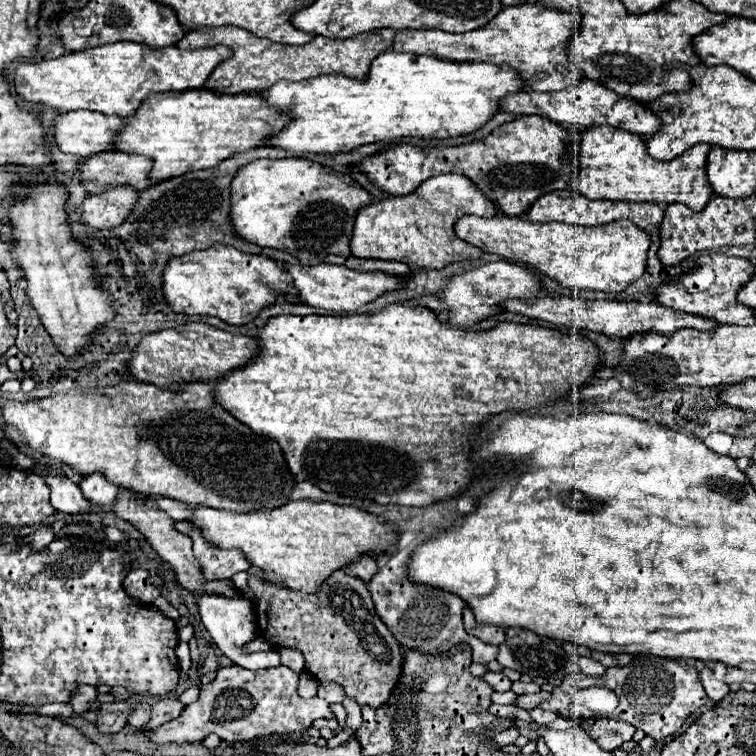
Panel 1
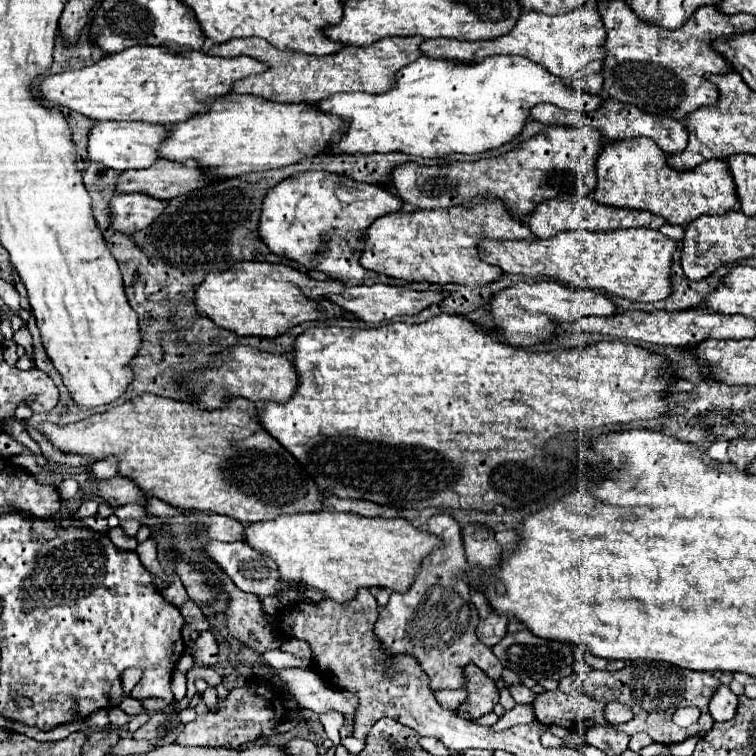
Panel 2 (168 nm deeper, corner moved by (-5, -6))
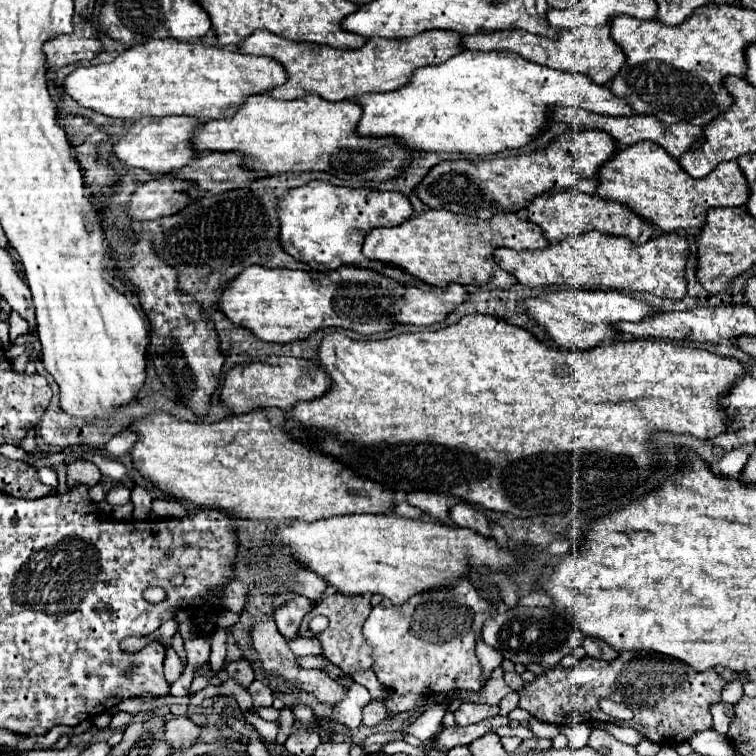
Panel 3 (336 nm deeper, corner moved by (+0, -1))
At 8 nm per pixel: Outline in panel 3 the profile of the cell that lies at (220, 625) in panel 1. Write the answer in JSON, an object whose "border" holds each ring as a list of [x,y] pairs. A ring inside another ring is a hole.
{"border":[[[352,682],[346,690],[342,700],[338,700],[336,704],[330,706],[332,716],[330,720],[346,726],[348,730],[354,730],[362,724],[362,706],[366,706],[372,700],[372,696],[368,694],[368,690],[356,682]]]}

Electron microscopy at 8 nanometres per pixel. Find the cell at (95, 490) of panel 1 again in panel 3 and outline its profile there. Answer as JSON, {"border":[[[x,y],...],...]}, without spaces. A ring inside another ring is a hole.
{"border":[[[122,430],[120,434],[116,434],[116,436],[104,446],[104,452],[106,452],[108,458],[120,460],[120,458],[132,448],[134,442],[136,442],[136,434],[130,432],[130,430]]]}

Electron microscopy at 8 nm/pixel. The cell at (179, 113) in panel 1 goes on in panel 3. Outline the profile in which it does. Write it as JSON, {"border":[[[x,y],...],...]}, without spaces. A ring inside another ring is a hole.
{"border":[[[268,94],[248,96],[230,118],[208,120],[192,132],[196,152],[240,152],[244,168],[252,172],[280,174],[324,170],[344,180],[390,180],[408,164],[412,152],[400,150],[396,142],[372,142],[356,134],[360,106],[350,100],[328,102],[318,96],[306,100],[274,100]]]}

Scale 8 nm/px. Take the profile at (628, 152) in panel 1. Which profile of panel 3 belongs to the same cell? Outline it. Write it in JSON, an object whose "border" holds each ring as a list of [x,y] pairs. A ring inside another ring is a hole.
{"border":[[[652,140],[616,150],[614,156],[602,164],[598,182],[596,194],[600,198],[630,206],[636,214],[658,226],[662,232],[672,232],[678,228],[702,228],[708,208],[742,206],[748,198],[748,186],[734,160],[720,162],[704,178],[692,178],[684,174],[680,164]]]}

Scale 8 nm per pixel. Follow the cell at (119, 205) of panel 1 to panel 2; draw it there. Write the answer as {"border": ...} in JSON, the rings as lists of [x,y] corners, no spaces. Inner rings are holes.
{"border":[[[127,193],[115,195],[111,199],[111,215],[113,215],[113,229],[121,233],[133,233],[149,227],[157,215],[165,209],[165,201],[153,199],[151,195],[141,193]]]}

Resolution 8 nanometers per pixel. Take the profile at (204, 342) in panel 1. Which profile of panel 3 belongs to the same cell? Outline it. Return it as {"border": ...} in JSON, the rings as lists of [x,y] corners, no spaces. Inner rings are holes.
{"border":[[[266,356],[248,364],[234,364],[222,386],[222,404],[234,414],[246,414],[254,408],[276,406],[288,412],[300,400],[314,400],[330,386],[330,378],[314,360],[298,360],[290,356]]]}

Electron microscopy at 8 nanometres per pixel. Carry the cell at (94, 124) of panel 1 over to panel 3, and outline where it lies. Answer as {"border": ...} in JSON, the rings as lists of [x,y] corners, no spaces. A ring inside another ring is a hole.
{"border":[[[166,116],[166,118],[142,118],[138,122],[128,122],[124,126],[124,134],[120,140],[110,148],[110,154],[116,156],[120,162],[132,168],[142,168],[154,174],[162,174],[168,170],[176,170],[186,166],[196,150],[190,146],[192,130],[198,126],[200,120],[188,116]]]}

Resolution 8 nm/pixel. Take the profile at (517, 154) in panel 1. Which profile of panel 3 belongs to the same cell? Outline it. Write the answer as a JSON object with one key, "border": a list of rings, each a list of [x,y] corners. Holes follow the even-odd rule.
{"border":[[[602,130],[560,134],[548,148],[524,156],[520,154],[492,160],[444,160],[422,178],[414,192],[430,208],[444,208],[488,220],[498,212],[518,212],[526,208],[534,196],[552,190],[574,188],[594,194],[598,186],[598,168],[614,154],[614,150],[614,138]],[[566,146],[570,150],[566,150]]]}

